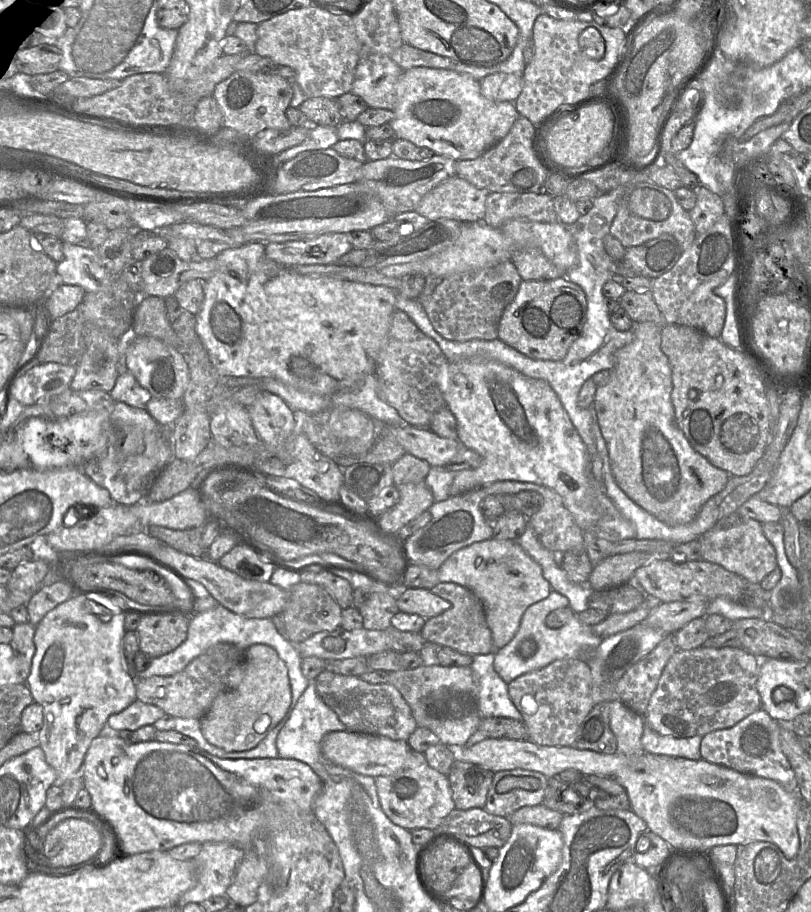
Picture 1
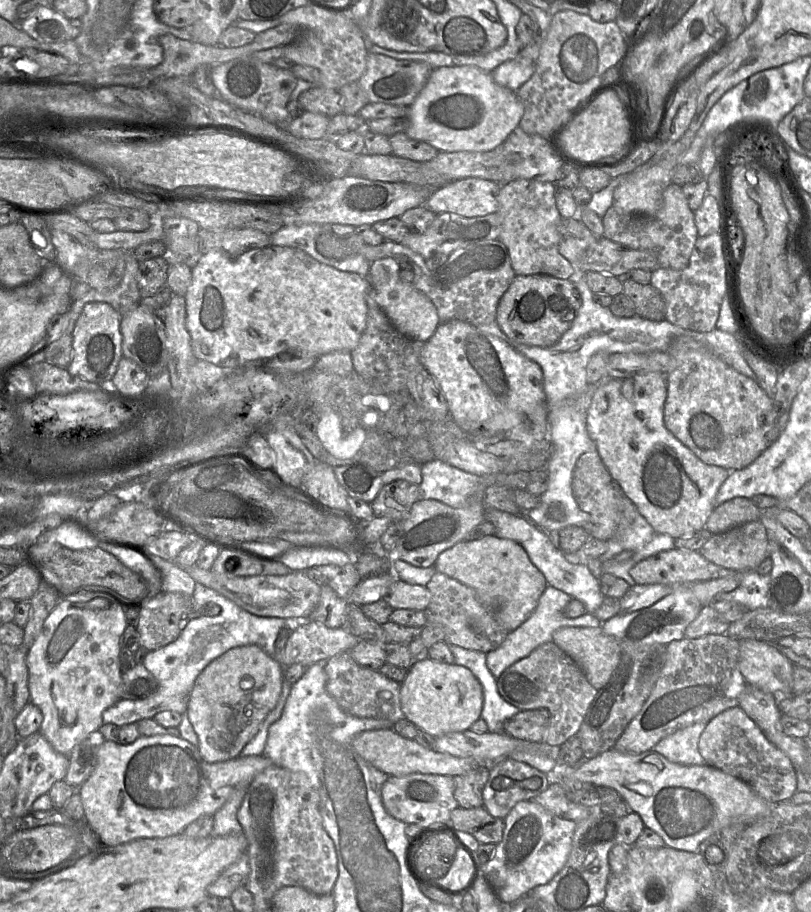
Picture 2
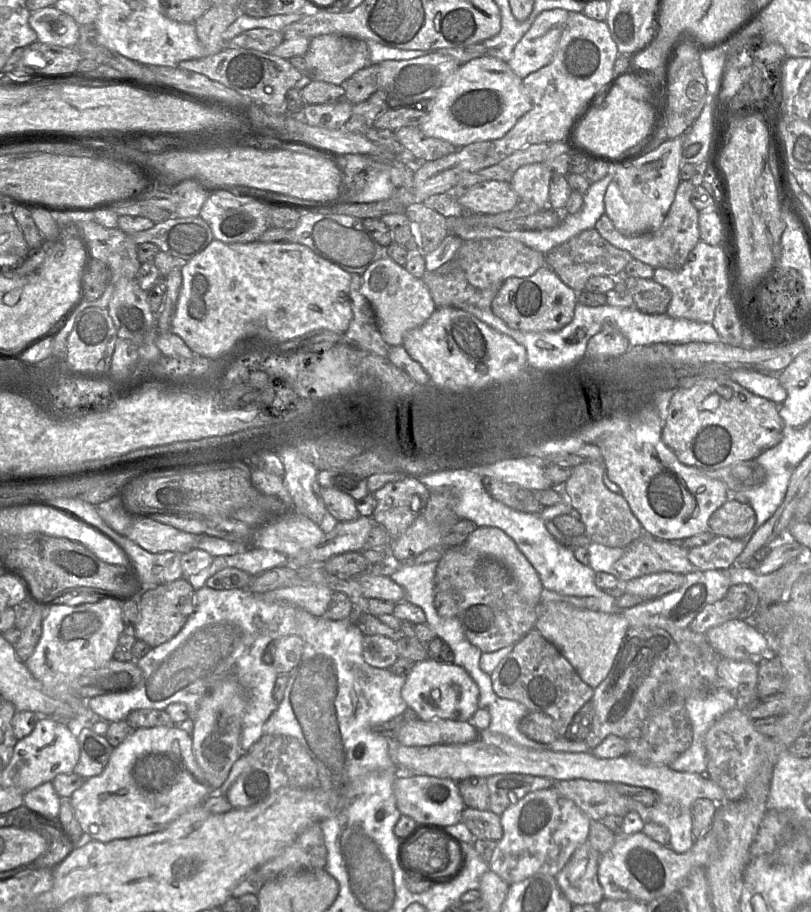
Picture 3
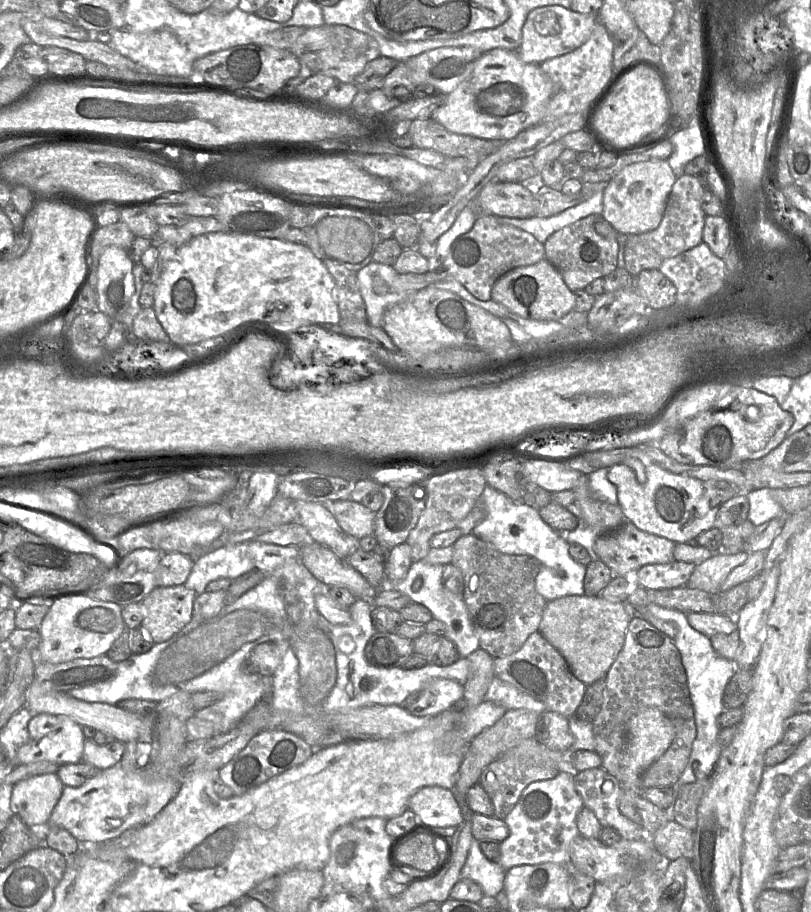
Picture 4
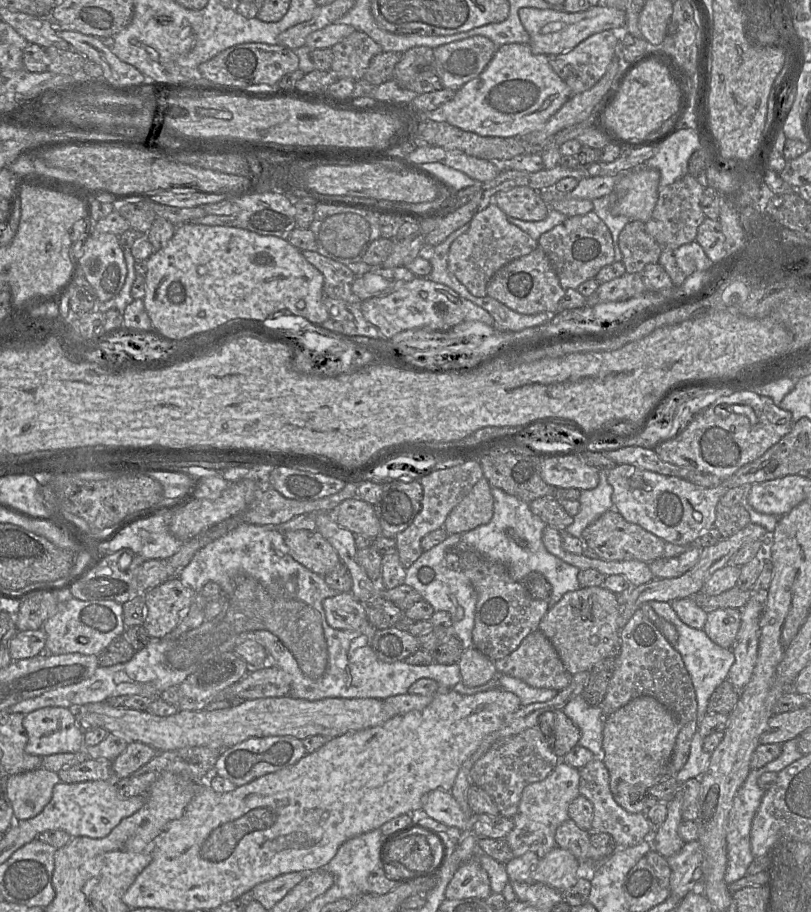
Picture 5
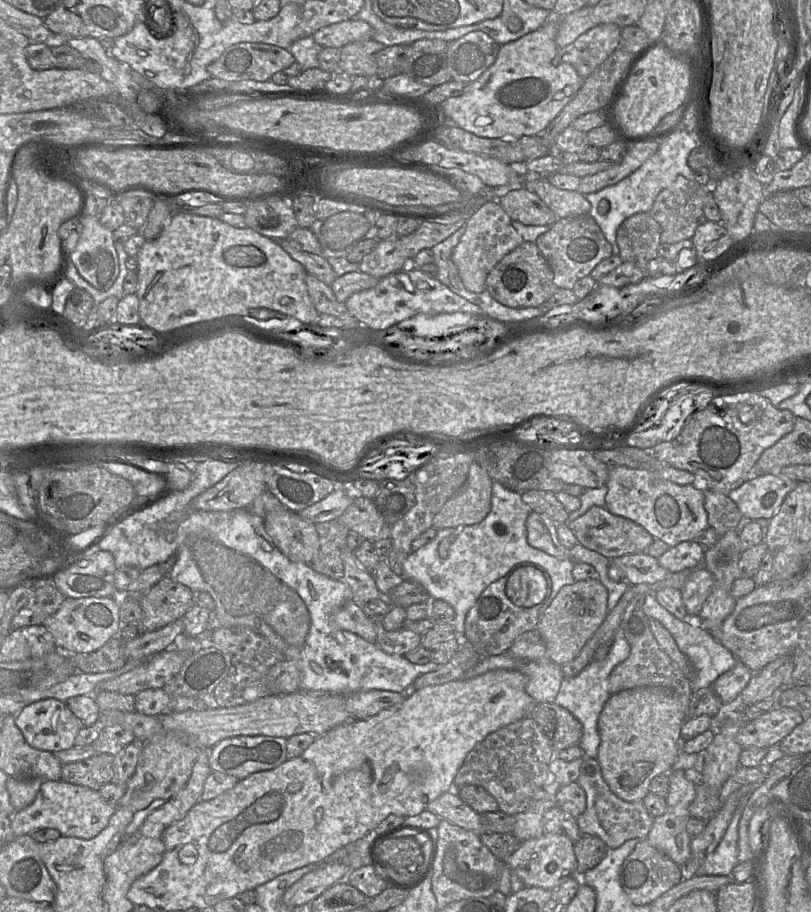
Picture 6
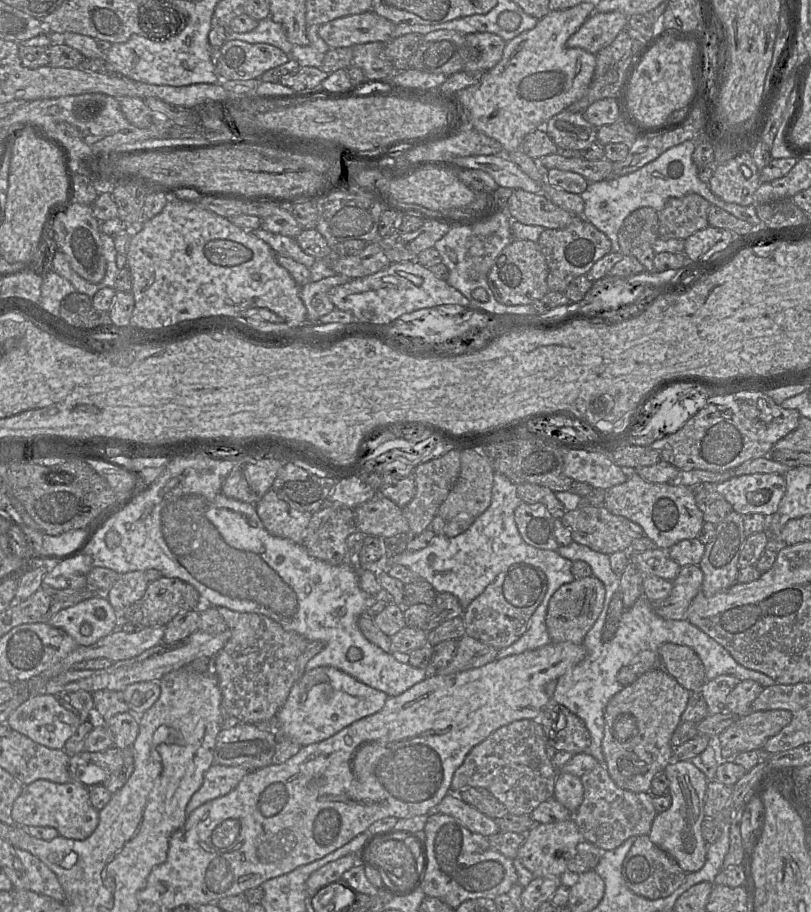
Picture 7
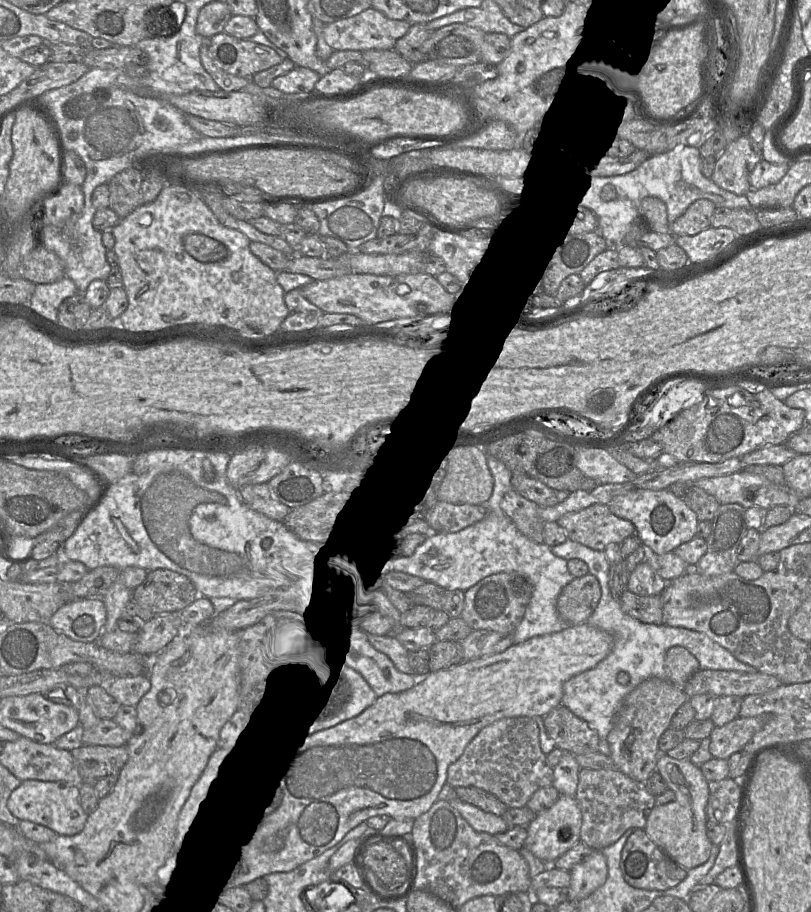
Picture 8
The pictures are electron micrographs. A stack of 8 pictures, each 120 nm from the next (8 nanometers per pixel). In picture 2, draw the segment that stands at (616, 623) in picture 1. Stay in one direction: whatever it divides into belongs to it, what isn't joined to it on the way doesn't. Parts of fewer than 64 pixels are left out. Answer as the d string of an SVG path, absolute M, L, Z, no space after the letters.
M634 584L620 599L620 613L632 613L647 608L658 602L673 590L672 586L665 584Z

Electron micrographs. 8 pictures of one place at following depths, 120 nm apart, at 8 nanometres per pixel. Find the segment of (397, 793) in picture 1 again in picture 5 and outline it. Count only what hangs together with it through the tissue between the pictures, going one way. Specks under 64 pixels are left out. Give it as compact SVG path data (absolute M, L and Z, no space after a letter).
M436 789L426 794L423 797L421 813L443 823L450 829L473 833L476 814L463 812L458 802L448 791Z

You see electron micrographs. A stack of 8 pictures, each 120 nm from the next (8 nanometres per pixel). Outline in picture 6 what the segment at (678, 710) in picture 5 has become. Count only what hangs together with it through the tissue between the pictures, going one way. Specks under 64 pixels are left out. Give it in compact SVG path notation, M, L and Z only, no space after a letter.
M645 594L636 595L625 609L620 628L630 646L630 654L612 671L609 679L609 691L611 695L614 695L628 689L657 686L673 689L690 698L693 693L691 682L661 649L651 631L649 619L643 611L645 597Z

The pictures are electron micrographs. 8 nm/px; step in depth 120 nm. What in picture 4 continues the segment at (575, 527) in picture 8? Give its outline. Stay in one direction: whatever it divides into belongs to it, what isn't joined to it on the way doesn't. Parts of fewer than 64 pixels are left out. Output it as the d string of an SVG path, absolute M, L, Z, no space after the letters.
M629 521L612 532L599 534L594 543L594 551L599 560L611 569L614 575L625 576L648 564L665 564L674 561L673 550L676 543L664 537L650 534L637 528Z

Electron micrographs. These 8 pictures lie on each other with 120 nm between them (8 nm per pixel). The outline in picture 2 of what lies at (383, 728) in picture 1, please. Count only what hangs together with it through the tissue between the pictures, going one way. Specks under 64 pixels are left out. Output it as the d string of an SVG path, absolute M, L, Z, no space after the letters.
M351 651L339 653L324 663L326 691L347 714L359 718L383 718L395 724L404 718L400 702L400 683L378 670L357 664Z

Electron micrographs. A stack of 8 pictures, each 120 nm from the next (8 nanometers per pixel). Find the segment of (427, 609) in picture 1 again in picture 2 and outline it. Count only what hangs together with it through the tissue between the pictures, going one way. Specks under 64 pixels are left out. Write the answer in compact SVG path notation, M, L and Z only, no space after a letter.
M396 580L383 600L394 609L425 611L431 600L431 593L426 586Z

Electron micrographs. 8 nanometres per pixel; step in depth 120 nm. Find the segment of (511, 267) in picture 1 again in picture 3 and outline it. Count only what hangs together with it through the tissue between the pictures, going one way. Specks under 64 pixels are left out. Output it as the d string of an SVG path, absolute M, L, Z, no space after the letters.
M452 258L434 271L425 271L422 280L427 285L436 307L455 307L466 311L466 307L476 306L480 309L491 309L492 301L502 285L479 289L472 286L465 276L456 258Z

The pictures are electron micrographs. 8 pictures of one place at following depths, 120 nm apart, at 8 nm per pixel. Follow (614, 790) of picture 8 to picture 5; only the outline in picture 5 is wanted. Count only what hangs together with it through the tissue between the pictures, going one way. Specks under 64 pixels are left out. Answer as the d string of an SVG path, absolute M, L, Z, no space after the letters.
M594 759L579 769L579 793L593 805L593 819L589 831L603 832L612 836L618 848L636 845L644 839L649 839L665 820L667 803L648 795L644 801L642 813L629 813L614 800L610 791L610 777L605 764Z

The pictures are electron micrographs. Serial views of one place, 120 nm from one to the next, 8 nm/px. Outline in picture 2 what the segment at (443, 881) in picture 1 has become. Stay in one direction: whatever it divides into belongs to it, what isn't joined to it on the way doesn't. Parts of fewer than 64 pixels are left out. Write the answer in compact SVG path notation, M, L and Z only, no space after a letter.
M431 832L413 846L411 863L423 879L439 883L437 880L449 871L458 847L460 843L449 832Z

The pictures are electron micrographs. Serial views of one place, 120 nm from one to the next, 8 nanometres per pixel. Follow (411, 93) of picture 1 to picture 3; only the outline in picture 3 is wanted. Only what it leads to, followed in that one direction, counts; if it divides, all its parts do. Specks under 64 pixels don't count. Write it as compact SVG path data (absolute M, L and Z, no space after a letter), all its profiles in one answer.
M480 57L462 64L436 91L435 95L424 103L426 114L419 128L430 137L450 142L456 147L502 138L516 122L532 107L532 102L523 85L508 63L494 57Z

